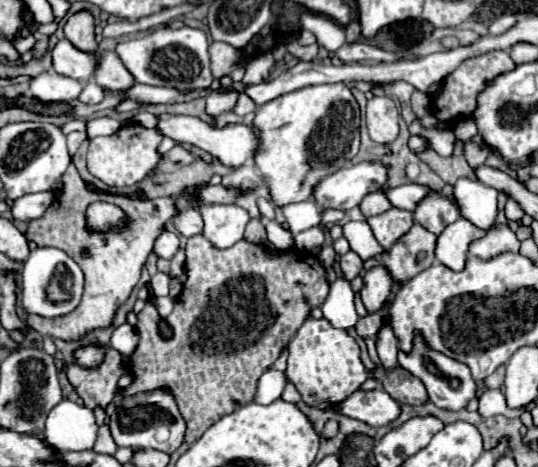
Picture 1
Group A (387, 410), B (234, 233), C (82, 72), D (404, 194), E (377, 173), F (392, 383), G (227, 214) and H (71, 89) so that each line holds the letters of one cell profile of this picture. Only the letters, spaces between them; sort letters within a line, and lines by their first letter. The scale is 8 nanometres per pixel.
A
B G
C
D
E
F
H

